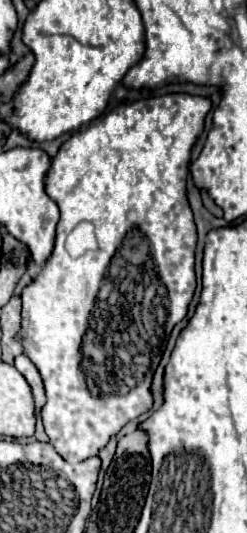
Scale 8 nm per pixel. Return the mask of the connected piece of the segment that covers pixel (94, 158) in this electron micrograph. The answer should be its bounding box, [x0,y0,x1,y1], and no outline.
[21,94,211,462]

